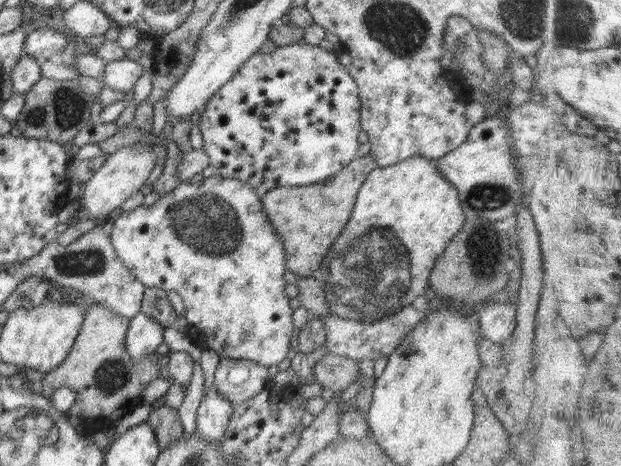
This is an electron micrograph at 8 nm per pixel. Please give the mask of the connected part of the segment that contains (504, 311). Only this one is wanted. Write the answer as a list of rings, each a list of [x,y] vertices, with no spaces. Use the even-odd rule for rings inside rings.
[[[513,299],[513,305],[511,305],[511,301],[510,303],[499,303],[494,300],[491,300],[485,303],[483,306],[480,306],[476,310],[478,314],[480,315],[478,326],[480,327],[481,334],[483,334],[485,338],[489,339],[489,341],[493,341],[493,343],[495,344],[503,345],[509,342],[509,340],[512,337],[511,333],[514,332],[515,326],[516,326],[516,306],[514,304],[514,299]]]

